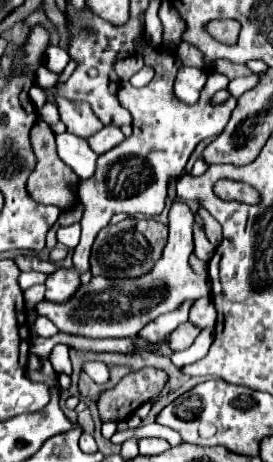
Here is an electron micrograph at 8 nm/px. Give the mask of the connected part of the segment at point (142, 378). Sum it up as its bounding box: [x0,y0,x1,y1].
[97,368,169,422]

